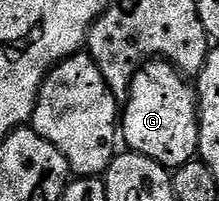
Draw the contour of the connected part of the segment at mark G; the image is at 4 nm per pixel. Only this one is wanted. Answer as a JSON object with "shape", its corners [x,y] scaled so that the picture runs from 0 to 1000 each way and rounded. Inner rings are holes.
{"shape":[[[721,294],[648,323],[589,423],[589,478],[566,488],[543,662],[603,756],[671,771],[776,851],[886,796],[918,711],[909,483],[886,428],[763,303]]]}

